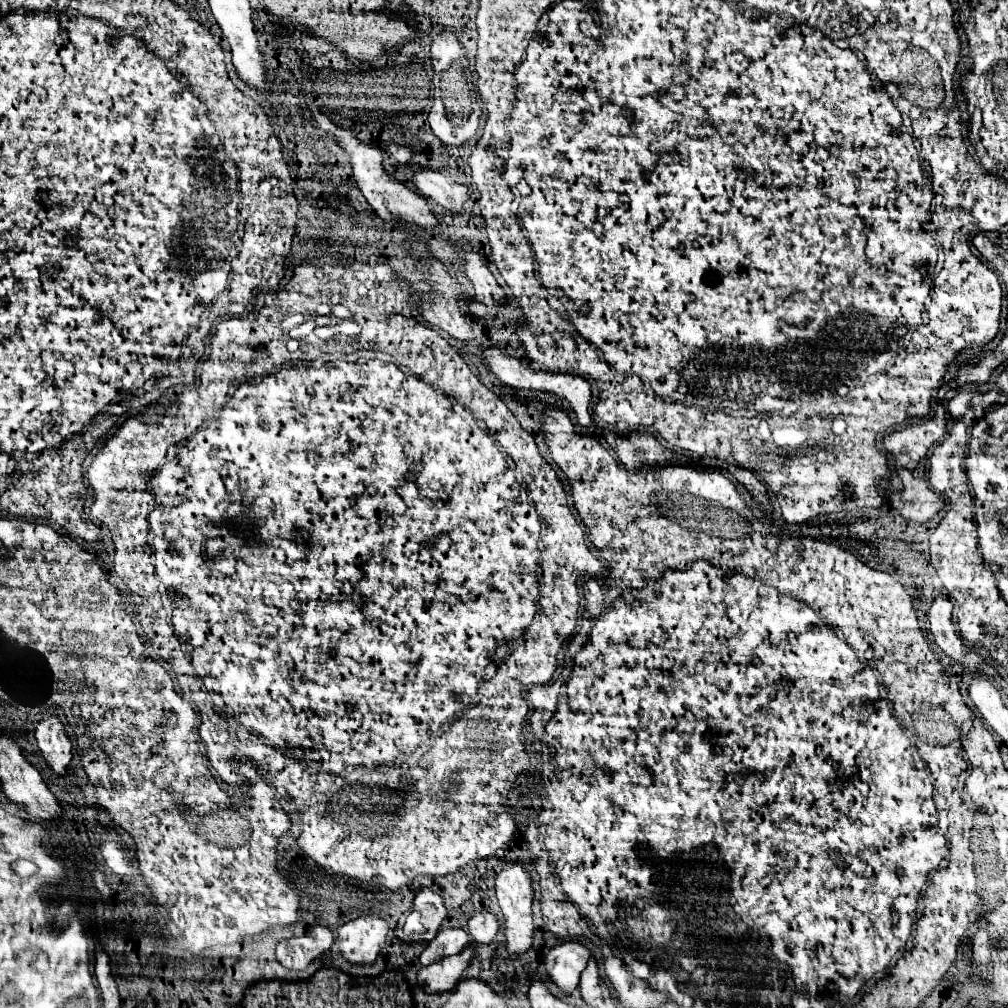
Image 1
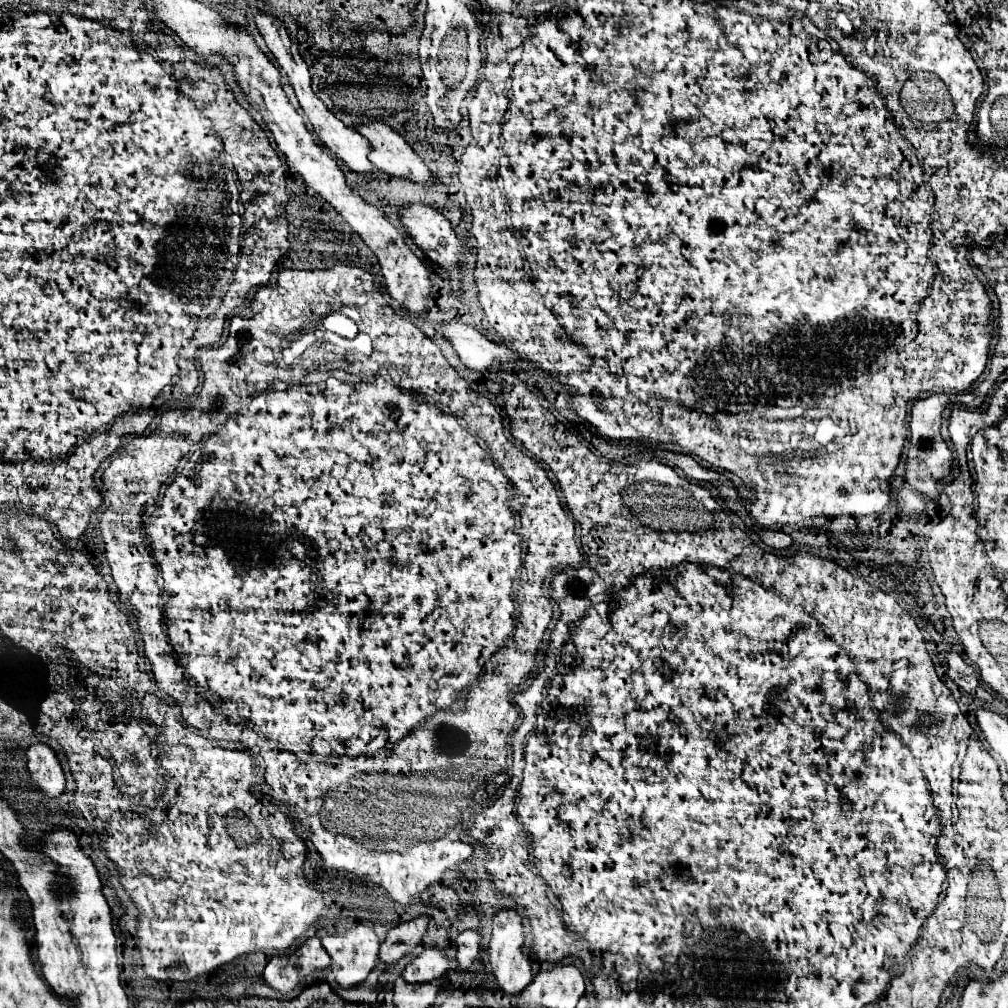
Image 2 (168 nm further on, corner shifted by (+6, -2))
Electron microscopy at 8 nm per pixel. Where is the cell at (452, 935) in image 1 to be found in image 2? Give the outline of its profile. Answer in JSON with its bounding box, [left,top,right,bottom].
[402,949,450,983]

